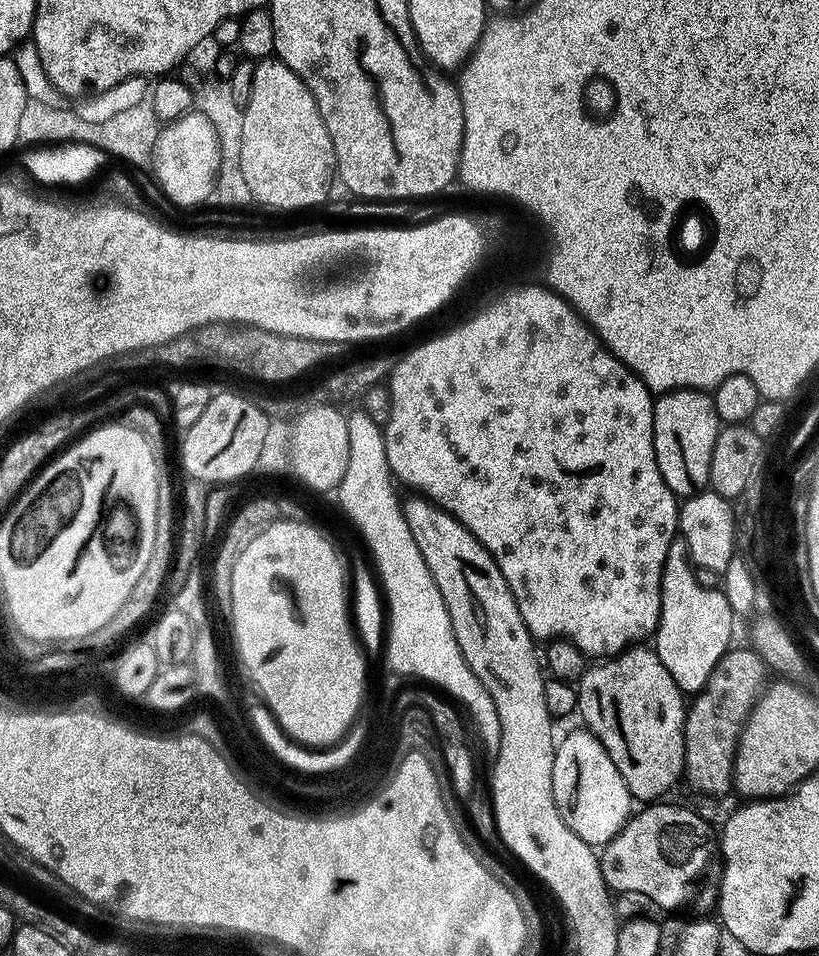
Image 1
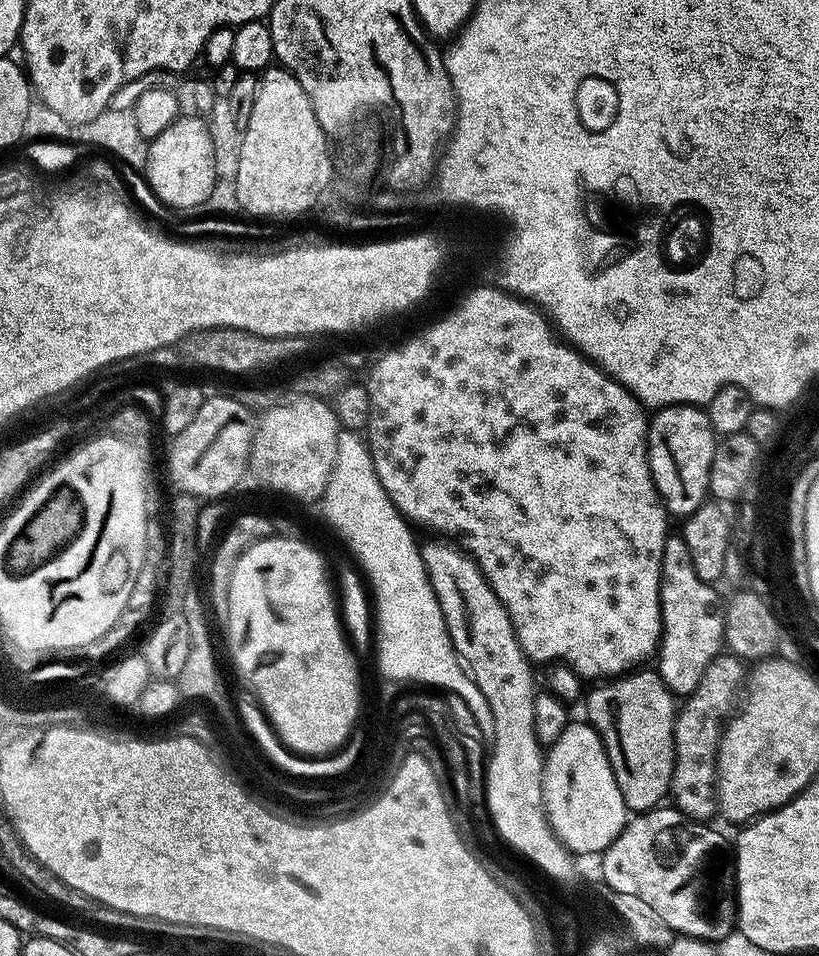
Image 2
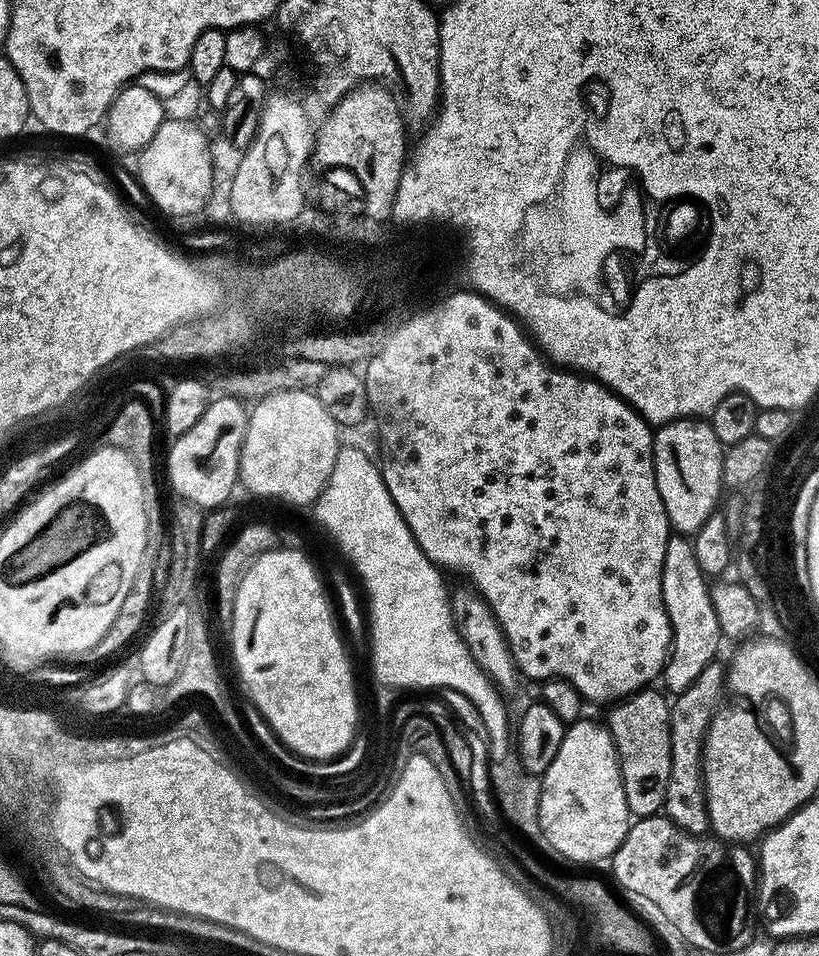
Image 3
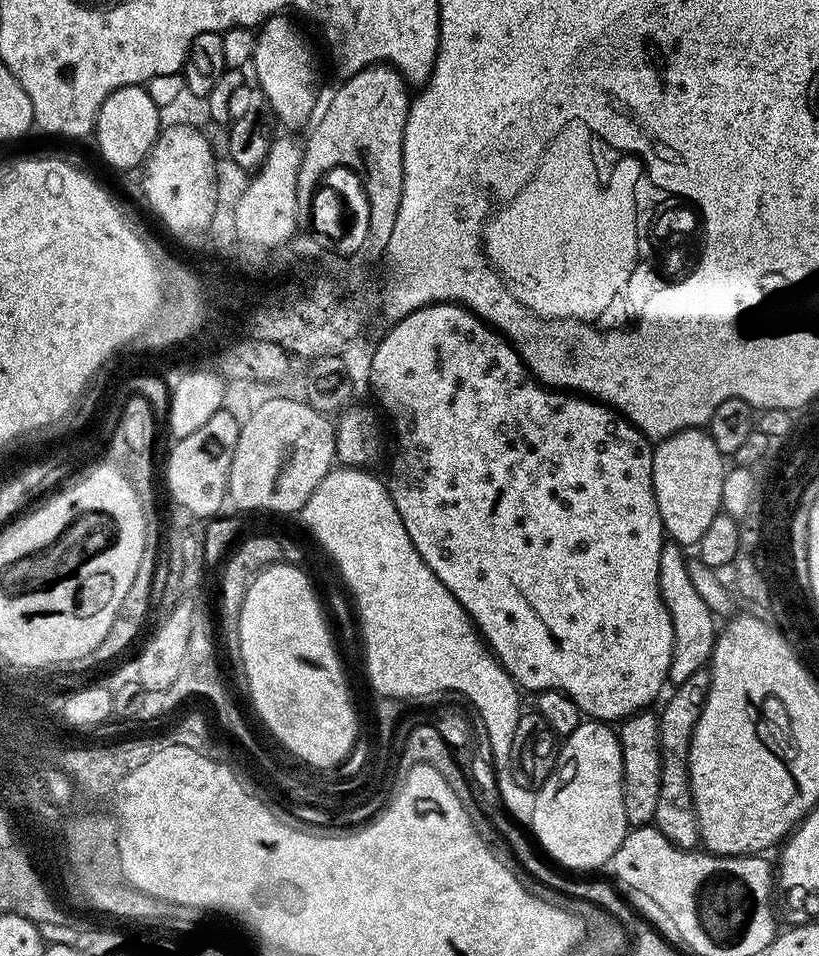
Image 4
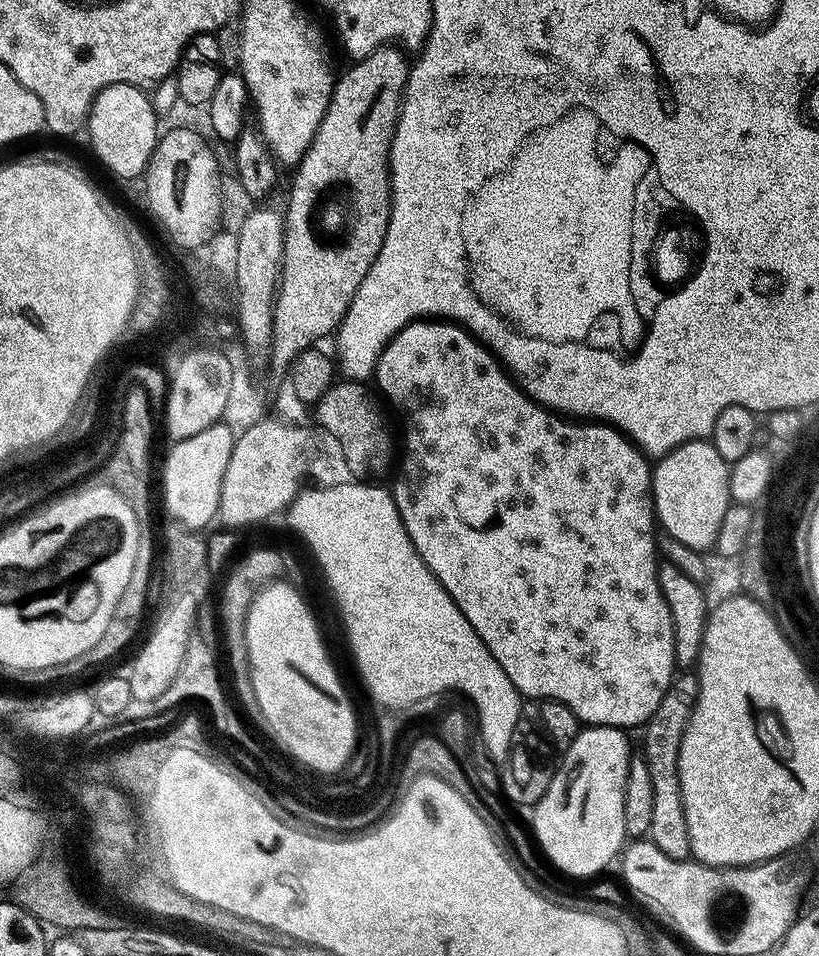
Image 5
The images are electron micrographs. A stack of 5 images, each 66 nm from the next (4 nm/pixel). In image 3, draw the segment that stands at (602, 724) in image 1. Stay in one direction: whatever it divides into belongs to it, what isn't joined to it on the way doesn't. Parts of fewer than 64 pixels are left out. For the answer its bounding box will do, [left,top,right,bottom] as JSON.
[606,686,672,818]

